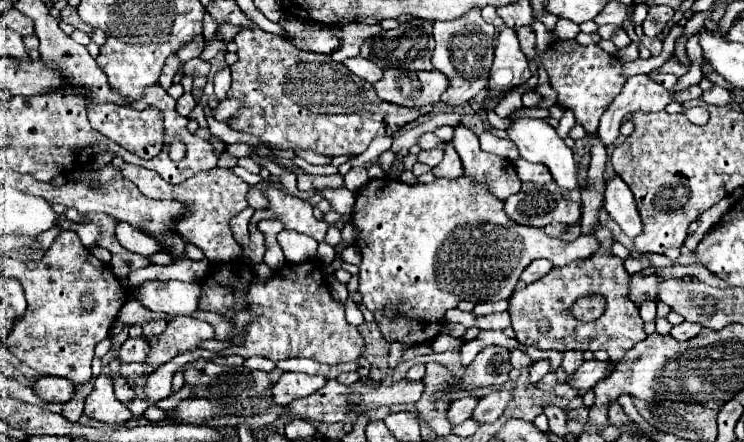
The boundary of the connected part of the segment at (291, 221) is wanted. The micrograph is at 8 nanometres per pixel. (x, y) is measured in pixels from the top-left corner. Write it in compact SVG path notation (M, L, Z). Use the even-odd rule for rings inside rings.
M266 184L266 198L268 198L268 208L276 214L276 220L280 220L286 230L312 236L318 242L324 240L328 224L314 218L312 206L308 202L284 194L280 188L274 188L270 184Z

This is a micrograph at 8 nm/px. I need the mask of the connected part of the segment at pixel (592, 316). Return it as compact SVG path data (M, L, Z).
M584 296L584 300L580 298L572 306L572 314L582 322L596 320L602 312L604 312L604 300L600 296Z

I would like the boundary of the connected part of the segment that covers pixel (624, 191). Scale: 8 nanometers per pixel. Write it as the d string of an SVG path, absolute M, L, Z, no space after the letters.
M612 178L606 182L604 208L612 220L618 222L628 238L636 238L642 232L642 220L634 202L634 196L622 178Z

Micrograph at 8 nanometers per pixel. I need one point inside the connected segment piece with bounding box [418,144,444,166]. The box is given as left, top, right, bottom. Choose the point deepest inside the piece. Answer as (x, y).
(431, 158)

